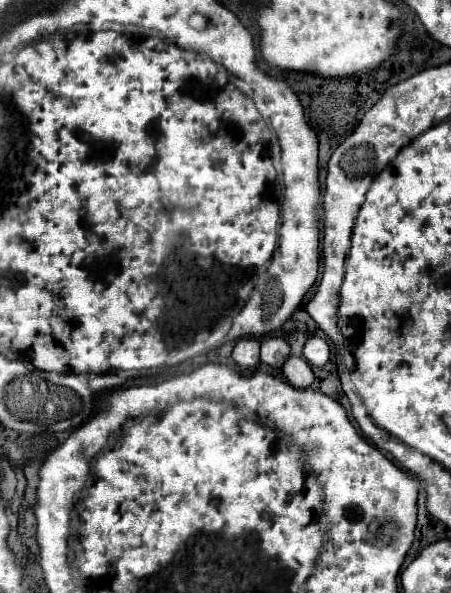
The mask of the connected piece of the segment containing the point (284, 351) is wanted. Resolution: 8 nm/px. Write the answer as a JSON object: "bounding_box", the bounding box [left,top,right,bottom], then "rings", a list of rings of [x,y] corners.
{"bounding_box":[260,337,290,367],"rings":[[[264,337],[260,343],[260,359],[266,365],[280,367],[290,355],[290,347],[282,337]]]}

